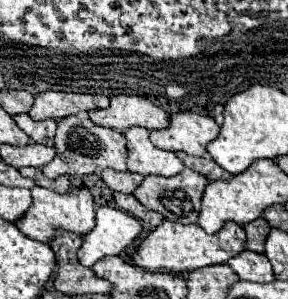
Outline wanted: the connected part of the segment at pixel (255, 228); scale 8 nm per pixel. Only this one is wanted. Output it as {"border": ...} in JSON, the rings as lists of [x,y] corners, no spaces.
{"border":[[[257,219],[249,225],[243,227],[245,233],[247,233],[247,243],[245,243],[245,249],[249,251],[255,251],[255,253],[265,253],[265,239],[269,237],[269,223],[265,219]]]}

